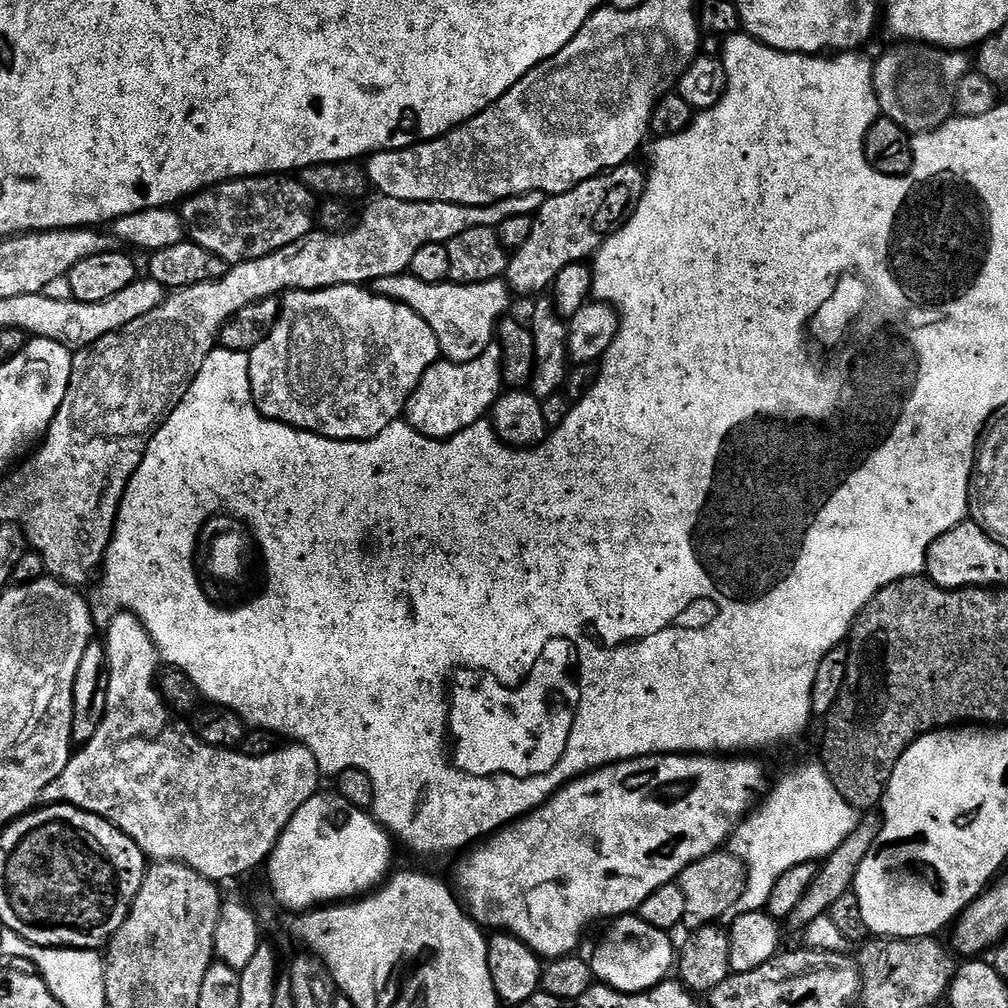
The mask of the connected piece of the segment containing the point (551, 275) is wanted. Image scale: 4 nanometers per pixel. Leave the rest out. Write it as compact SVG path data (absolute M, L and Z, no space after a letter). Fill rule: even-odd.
M629 162L617 168L611 168L608 172L601 172L599 176L574 186L568 192L547 197L544 204L534 214L530 238L526 238L526 243L517 252L511 253L506 273L506 283L509 289L515 295L517 292L520 296L539 297L543 293L540 292L543 288L544 291L551 289L554 278L558 278L558 274L562 274L566 266L595 257L596 251L604 245L605 240L620 231L624 223L634 214L644 193L645 179L645 169L643 167L640 169L636 162Z

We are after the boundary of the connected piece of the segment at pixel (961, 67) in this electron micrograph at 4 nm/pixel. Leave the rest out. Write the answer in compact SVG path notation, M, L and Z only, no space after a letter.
M900 42L895 45L872 69L876 87L876 100L887 119L898 122L909 134L934 132L953 119L956 93L970 71L967 51L950 48L933 48L930 44Z

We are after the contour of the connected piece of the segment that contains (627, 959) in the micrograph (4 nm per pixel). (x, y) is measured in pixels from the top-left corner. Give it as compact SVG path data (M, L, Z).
M633 913L615 917L611 924L590 955L593 977L605 987L626 993L648 992L663 983L676 964L676 948L674 944L672 946L671 935L643 922L639 915Z

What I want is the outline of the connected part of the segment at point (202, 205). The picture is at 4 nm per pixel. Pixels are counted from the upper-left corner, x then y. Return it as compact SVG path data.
M291 175L246 176L225 180L223 184L214 184L195 196L187 197L179 214L184 219L187 239L202 246L202 250L210 250L210 254L218 254L218 258L231 266L254 258L266 258L266 254L274 254L274 250L282 250L282 246L296 244L312 235L318 220L318 200L299 178Z

